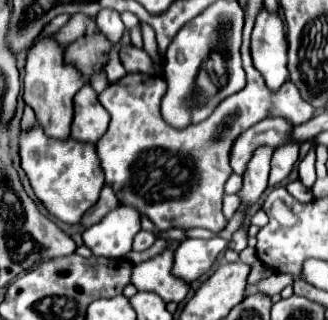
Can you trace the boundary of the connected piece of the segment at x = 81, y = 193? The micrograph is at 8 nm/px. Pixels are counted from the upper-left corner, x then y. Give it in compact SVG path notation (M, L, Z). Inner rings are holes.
M35 124L31 130L19 132L19 158L35 196L43 202L47 212L61 222L77 224L85 210L99 200L105 180L95 144L79 142L71 136L67 140L57 140L47 136L45 130Z

